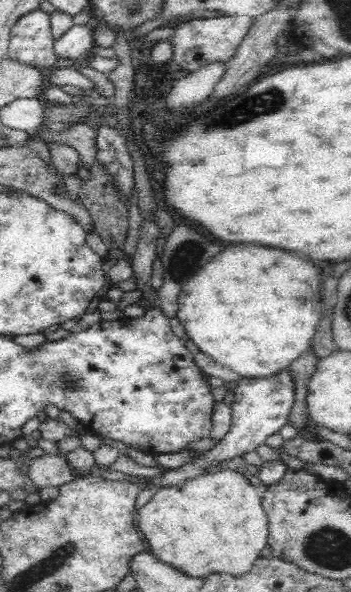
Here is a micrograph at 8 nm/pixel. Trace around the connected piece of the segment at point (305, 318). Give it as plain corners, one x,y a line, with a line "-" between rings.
235,244
225,248
221,254
217,254
215,258
211,258
211,262
207,262
201,272
194,274
180,290
177,318
185,327
185,332
191,341
203,351
205,355
215,363
231,369
233,373
243,376
244,378
265,378
273,376
287,369
304,351
310,348
310,343
313,341
317,326
319,325
322,312
319,312
319,298
321,298
322,282
319,282
319,272
317,268
313,268
311,262
299,260
295,256
291,256
285,250
277,250
277,248
265,248
265,246
255,246
255,244

